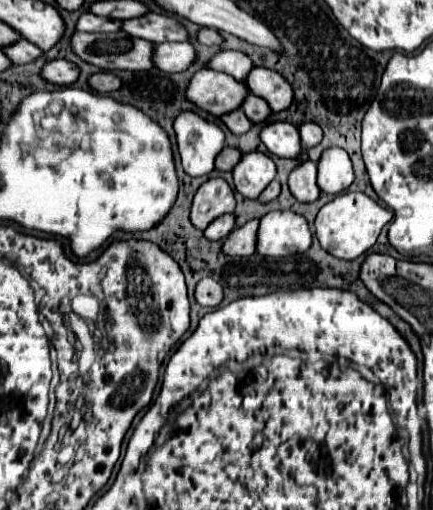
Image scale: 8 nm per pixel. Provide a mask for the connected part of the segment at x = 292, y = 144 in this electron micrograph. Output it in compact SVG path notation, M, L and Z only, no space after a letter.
M273 121L265 125L259 133L259 139L277 157L297 157L301 151L297 127L287 121Z

